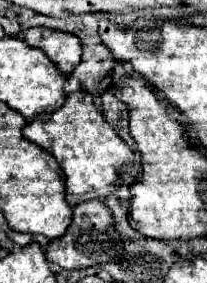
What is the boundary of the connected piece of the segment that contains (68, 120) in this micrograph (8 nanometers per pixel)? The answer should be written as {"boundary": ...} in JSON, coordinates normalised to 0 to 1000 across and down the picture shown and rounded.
{"boundary":[[[396,318],[319,332],[309,367],[280,389],[261,389],[261,403],[222,396],[174,410],[145,438],[126,438],[106,473],[126,495],[174,502],[184,516],[251,537],[251,551],[271,551],[319,622],[319,714],[338,728],[444,700],[502,700],[570,671],[560,643],[580,601],[618,587],[647,558],[638,530],[599,509],[599,495],[570,488],[570,473],[522,445],[454,346]]]}

